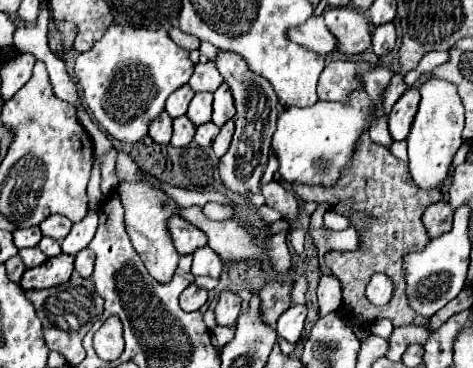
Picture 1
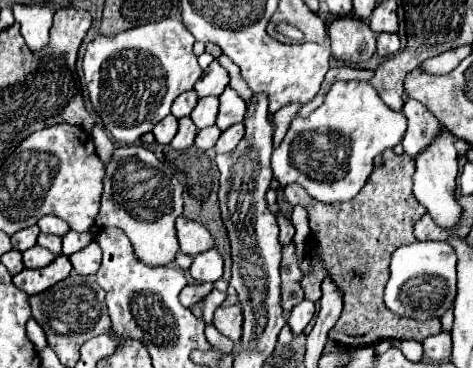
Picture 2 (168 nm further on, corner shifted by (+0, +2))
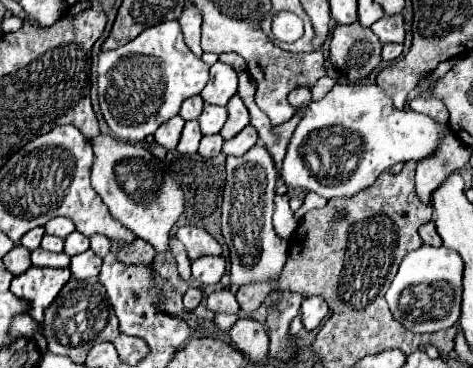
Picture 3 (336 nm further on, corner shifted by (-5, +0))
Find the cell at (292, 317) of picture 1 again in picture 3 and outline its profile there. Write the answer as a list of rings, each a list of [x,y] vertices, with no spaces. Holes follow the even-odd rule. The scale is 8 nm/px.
[[[319,296],[305,298],[301,304],[301,320],[303,320],[305,330],[315,330],[321,324],[321,320],[327,316],[327,312],[329,308],[325,300],[321,300]]]

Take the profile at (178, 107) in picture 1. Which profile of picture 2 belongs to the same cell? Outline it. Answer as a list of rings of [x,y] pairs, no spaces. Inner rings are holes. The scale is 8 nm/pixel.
[[[190,90],[190,92],[186,92],[186,94],[180,94],[180,96],[174,100],[174,104],[172,104],[172,114],[174,114],[176,118],[190,116],[190,112],[192,112],[194,106],[196,106],[196,102],[198,102],[198,94],[196,94],[194,90]]]

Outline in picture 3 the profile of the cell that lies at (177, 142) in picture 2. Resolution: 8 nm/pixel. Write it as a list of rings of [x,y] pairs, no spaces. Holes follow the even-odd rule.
[[[197,120],[185,122],[185,128],[183,128],[183,132],[181,132],[181,140],[179,140],[177,150],[179,150],[181,154],[193,154],[193,152],[197,152],[201,136],[203,136],[203,134],[201,134],[201,130],[199,130],[199,122],[197,122]]]

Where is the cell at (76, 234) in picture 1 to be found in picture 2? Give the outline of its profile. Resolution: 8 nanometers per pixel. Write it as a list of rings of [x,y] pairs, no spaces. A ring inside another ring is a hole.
[[[70,230],[70,232],[68,232],[64,238],[62,238],[62,254],[64,254],[64,256],[70,256],[70,254],[74,254],[74,252],[82,250],[84,246],[88,246],[90,242],[92,242],[90,232],[78,234],[78,232]]]

